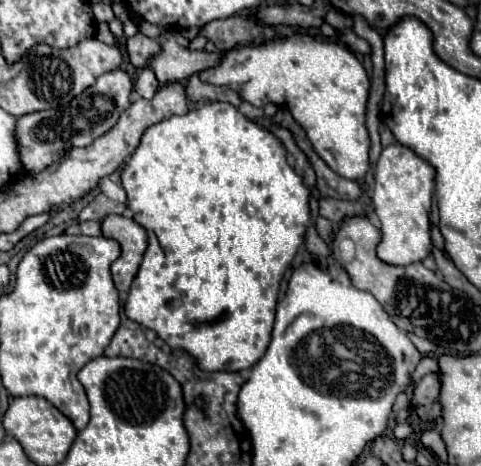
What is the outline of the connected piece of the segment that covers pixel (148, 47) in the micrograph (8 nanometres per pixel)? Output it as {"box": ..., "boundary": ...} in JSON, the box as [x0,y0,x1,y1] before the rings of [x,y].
{"box":[127,32,161,68],"boundary":[[[139,32],[137,36],[127,40],[127,52],[129,52],[129,60],[135,68],[145,68],[149,64],[149,60],[161,52],[161,44]]]}

